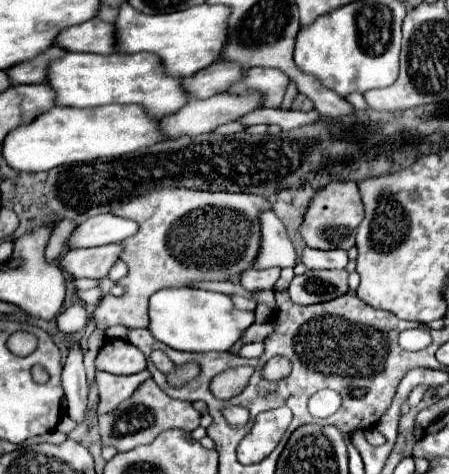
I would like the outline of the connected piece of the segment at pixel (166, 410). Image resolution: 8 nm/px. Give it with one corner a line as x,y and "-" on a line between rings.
146,380
118,408
114,408
108,414
100,414
98,428
100,428
100,436
102,436
102,446
114,446
118,452
128,452
140,444
152,442
160,432
164,432
168,428
180,428
180,430
192,432
194,428
198,428
198,424
200,424
198,420
200,420
200,414
192,408
190,402
174,400
174,398
166,396
156,386
154,380

